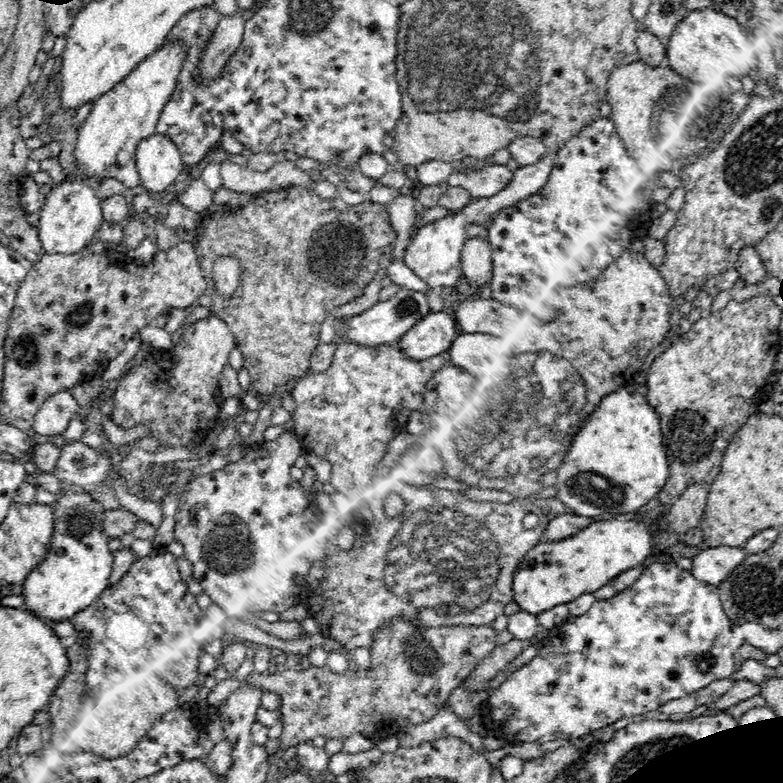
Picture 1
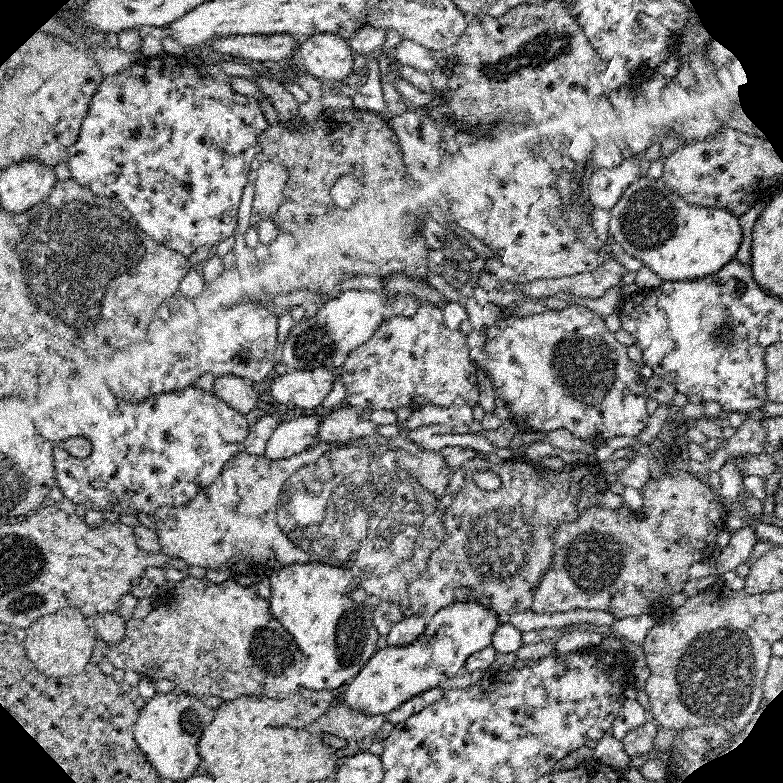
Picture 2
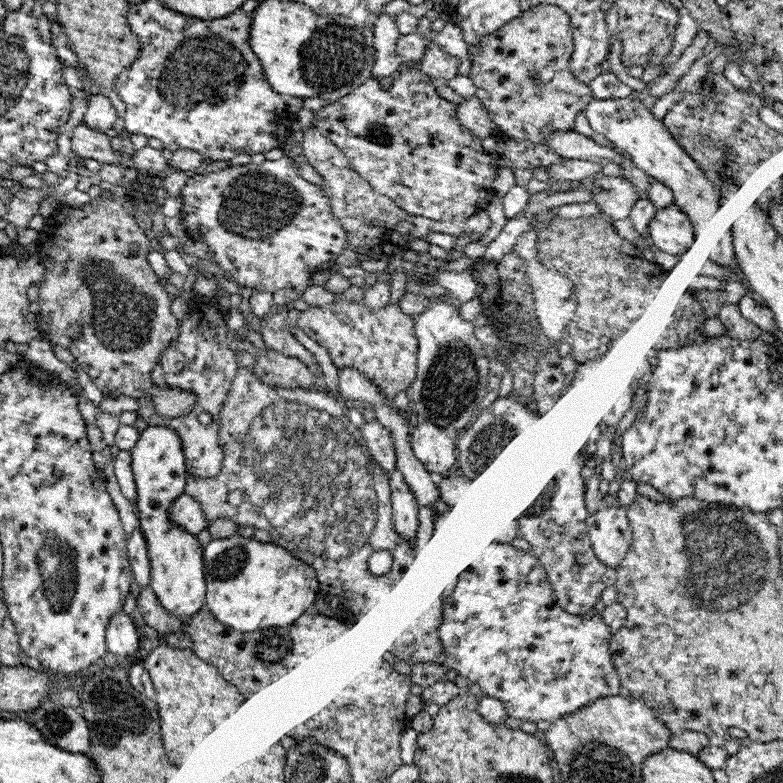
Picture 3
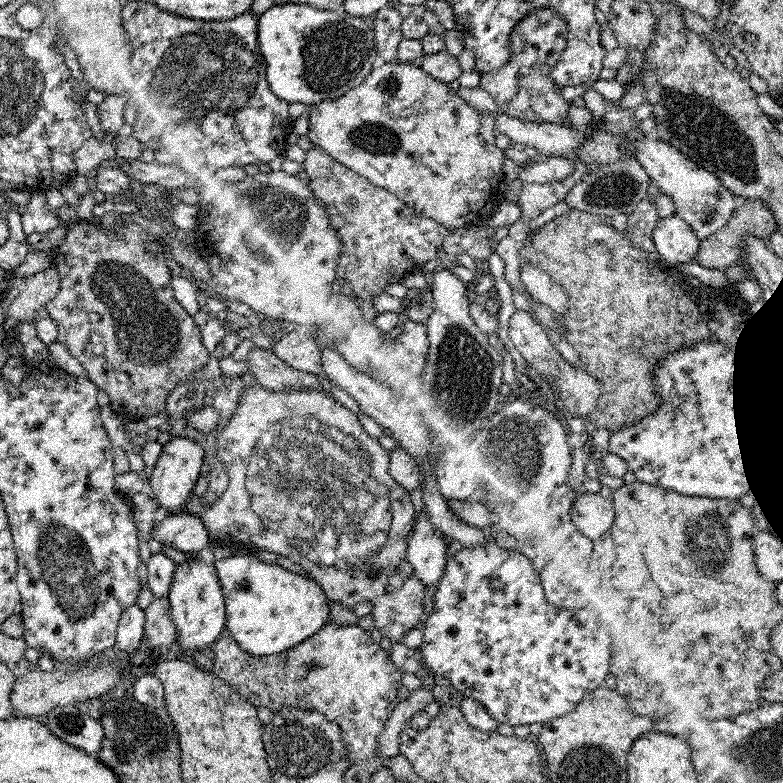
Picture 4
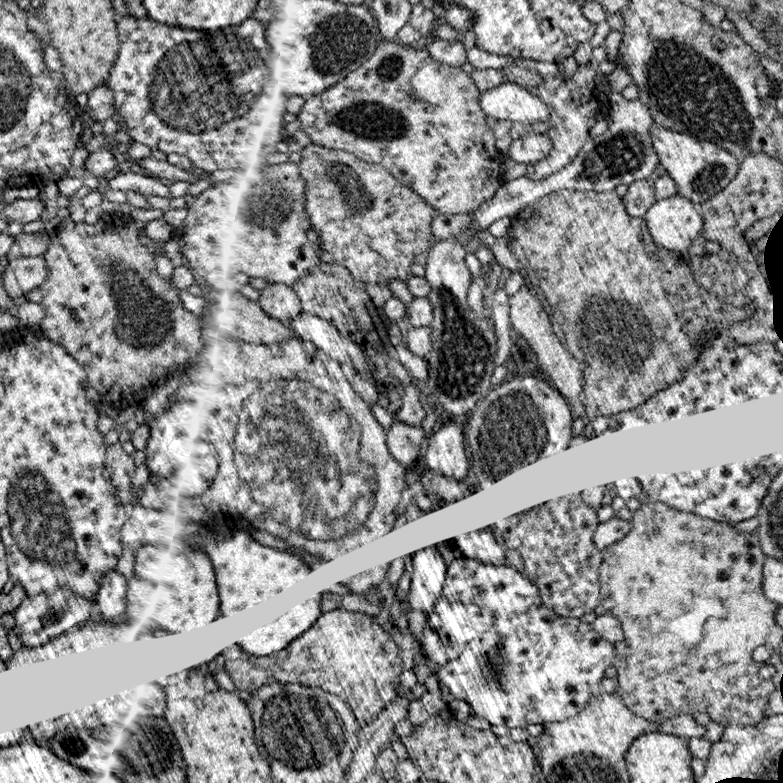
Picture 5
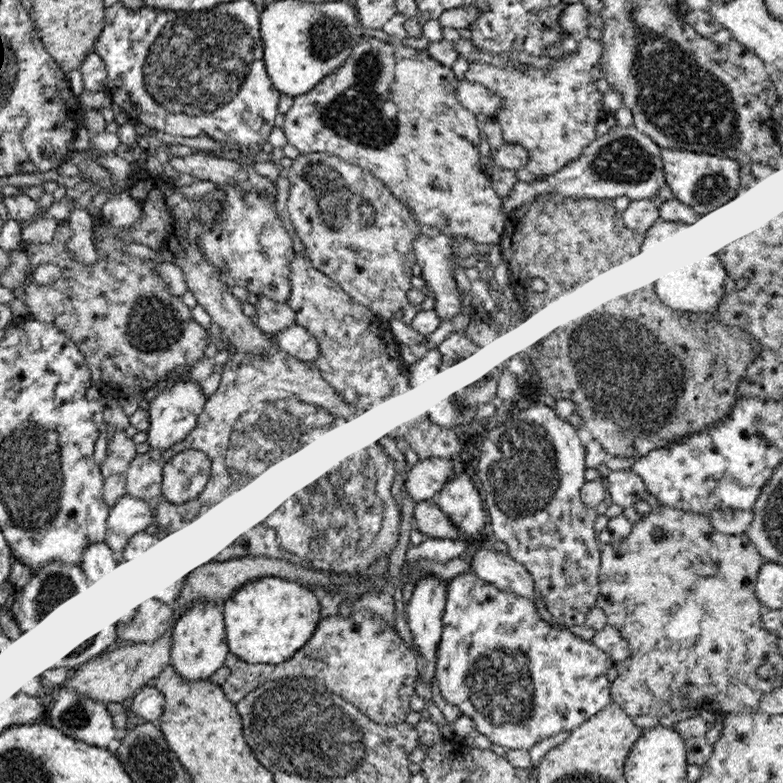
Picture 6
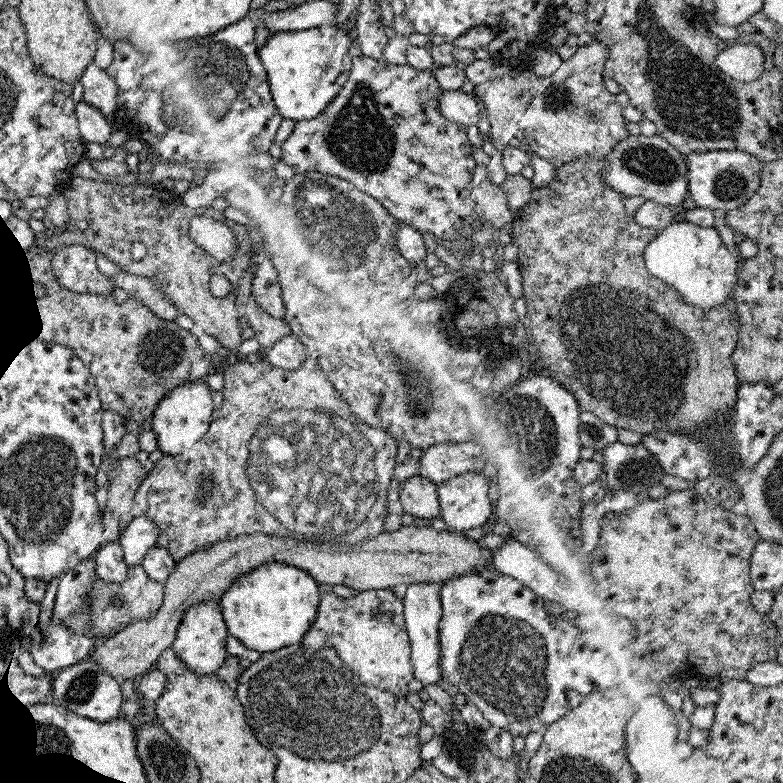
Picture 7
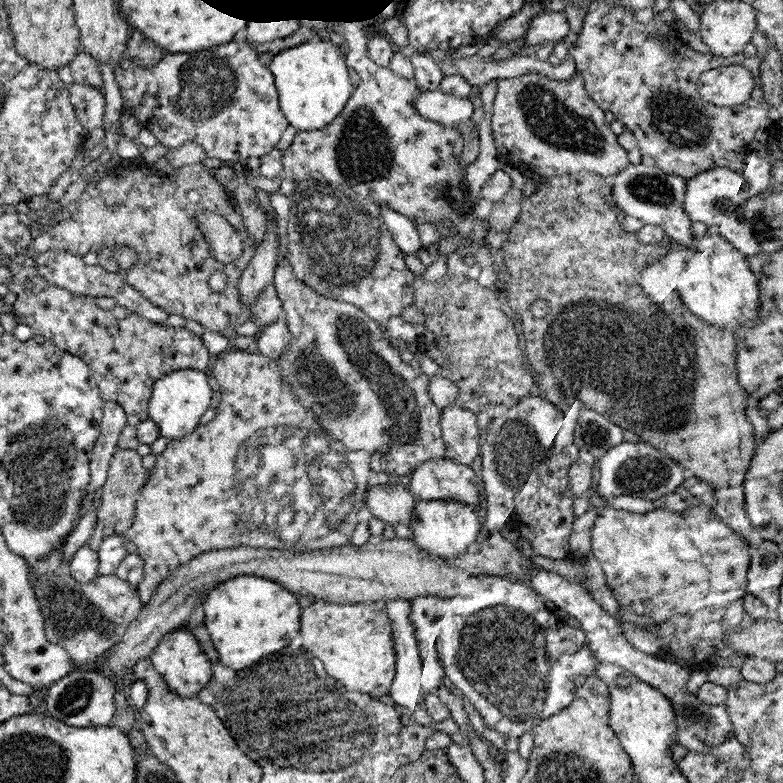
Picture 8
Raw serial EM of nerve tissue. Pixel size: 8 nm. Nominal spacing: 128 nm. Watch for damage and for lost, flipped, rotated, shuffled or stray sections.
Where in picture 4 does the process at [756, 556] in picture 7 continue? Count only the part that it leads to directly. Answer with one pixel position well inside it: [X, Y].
[775, 563]

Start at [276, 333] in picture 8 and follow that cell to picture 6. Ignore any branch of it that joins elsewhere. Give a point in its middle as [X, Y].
[294, 340]

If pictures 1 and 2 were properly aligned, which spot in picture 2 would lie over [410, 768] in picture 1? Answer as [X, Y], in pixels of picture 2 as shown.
[689, 630]

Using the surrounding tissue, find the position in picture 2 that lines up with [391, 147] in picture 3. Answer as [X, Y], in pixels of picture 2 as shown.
[541, 238]

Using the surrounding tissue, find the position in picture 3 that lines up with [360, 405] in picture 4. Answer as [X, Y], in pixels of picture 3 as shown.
[339, 385]

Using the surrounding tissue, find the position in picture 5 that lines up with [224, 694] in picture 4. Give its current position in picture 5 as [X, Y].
[226, 694]

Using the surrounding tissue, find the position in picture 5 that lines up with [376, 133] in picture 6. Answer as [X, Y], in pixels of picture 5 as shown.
[385, 132]

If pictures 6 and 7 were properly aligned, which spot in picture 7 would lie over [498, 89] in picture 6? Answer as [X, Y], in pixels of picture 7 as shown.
[500, 113]

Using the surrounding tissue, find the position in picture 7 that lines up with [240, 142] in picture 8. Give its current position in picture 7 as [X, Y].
[232, 136]

